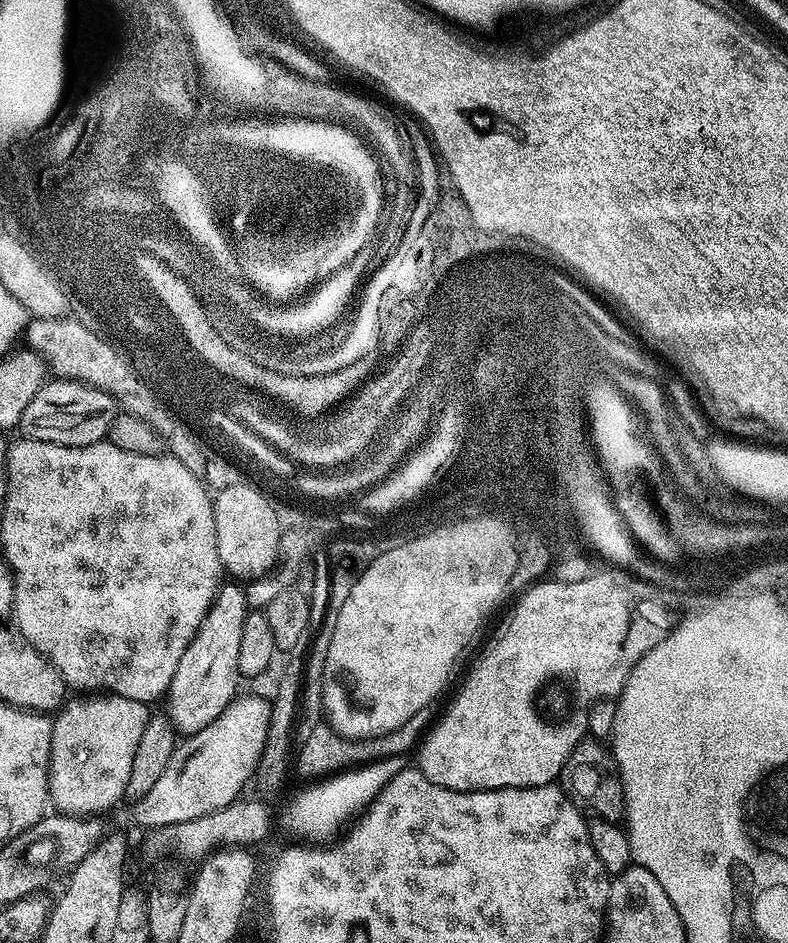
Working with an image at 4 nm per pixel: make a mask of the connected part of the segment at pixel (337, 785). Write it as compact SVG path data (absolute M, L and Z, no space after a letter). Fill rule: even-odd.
M404 758L380 759L307 783L310 785L300 789L291 798L284 810L282 824L290 833L300 838L310 838L312 840L309 841L312 842L329 841L343 829L342 824L346 820L351 821L375 800L395 774L409 766L409 761Z

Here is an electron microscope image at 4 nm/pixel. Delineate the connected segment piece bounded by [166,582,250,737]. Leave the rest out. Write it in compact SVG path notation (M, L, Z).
M228 582L221 583L220 588L217 589L210 610L206 614L202 626L198 626L198 634L194 634L190 646L186 646L186 654L182 654L182 662L178 662L178 670L174 670L174 678L170 682L166 693L166 701L168 700L170 704L168 712L173 727L177 733L183 734L185 737L190 737L196 732L202 731L204 727L210 726L236 699L238 696L236 687L242 683L240 674L242 630L250 609L247 604L245 589L239 583L230 583L232 584L228 584Z

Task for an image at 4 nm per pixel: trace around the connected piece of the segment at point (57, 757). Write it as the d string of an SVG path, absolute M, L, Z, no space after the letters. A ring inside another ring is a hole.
M88 694L63 705L52 734L52 767L48 794L57 813L95 817L126 796L134 750L146 731L149 705L111 694Z

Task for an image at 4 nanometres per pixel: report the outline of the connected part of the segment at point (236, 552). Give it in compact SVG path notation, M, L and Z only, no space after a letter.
M230 488L216 494L212 501L214 510L214 530L218 542L218 558L221 569L225 573L230 572L237 581L249 582L265 576L273 571L279 558L281 524L278 522L277 505L275 503L261 500L256 492L248 491L246 488Z

